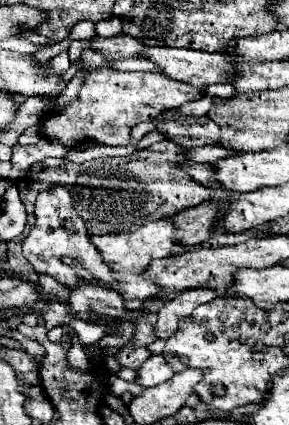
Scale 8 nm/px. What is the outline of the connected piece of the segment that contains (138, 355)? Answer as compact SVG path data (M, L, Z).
M124 346L122 350L118 350L114 354L114 358L118 360L120 366L126 366L126 368L132 368L132 370L138 370L140 364L144 364L144 360L150 356L150 352L146 348L136 348L136 346Z

